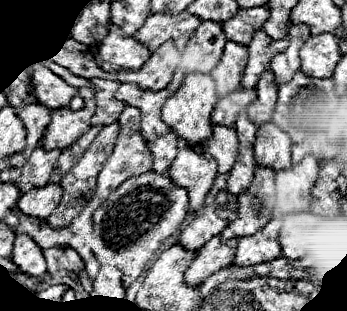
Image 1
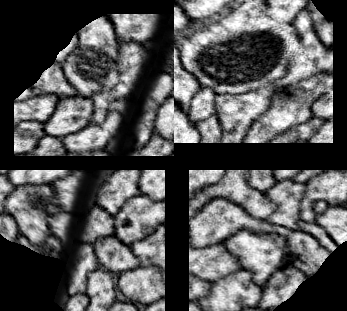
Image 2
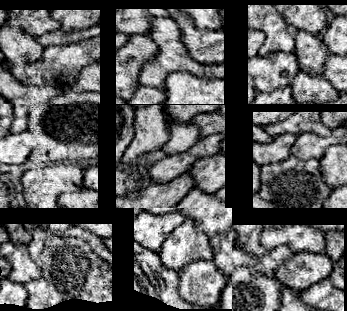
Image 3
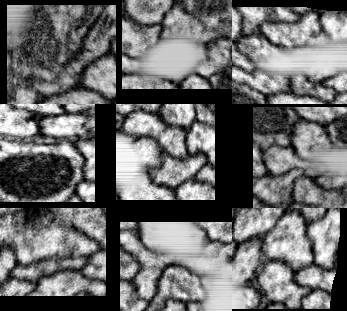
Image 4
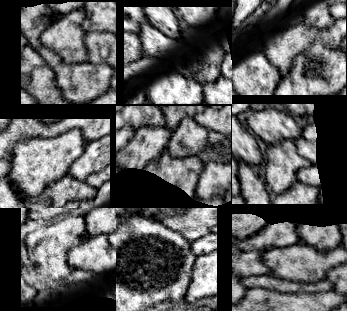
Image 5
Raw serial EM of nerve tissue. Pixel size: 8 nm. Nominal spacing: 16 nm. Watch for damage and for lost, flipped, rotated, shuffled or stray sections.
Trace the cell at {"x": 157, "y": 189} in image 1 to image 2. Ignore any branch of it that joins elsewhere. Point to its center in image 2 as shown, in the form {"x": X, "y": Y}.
{"x": 240, "y": 57}

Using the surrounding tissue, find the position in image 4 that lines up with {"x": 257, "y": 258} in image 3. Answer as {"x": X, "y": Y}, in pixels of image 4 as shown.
{"x": 227, "y": 37}

